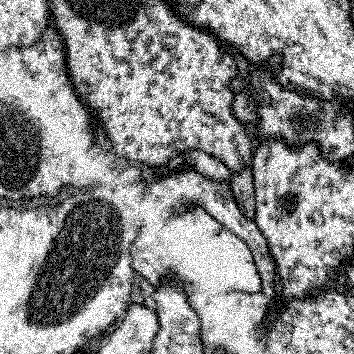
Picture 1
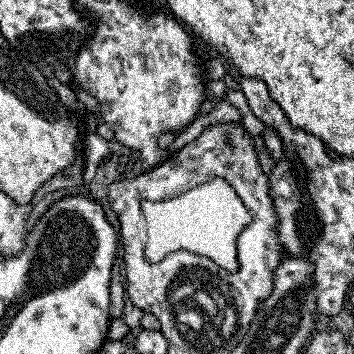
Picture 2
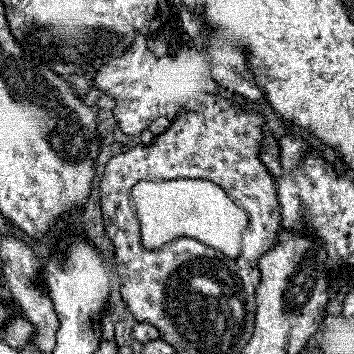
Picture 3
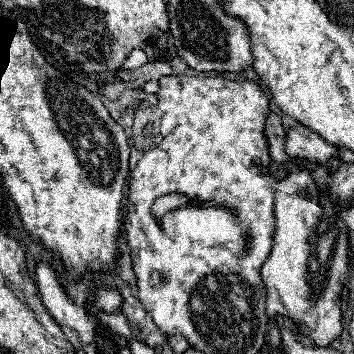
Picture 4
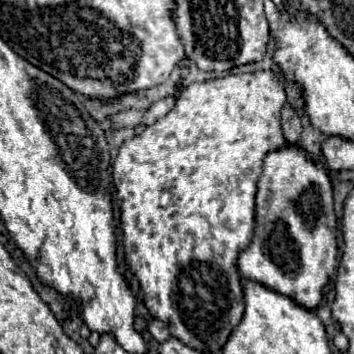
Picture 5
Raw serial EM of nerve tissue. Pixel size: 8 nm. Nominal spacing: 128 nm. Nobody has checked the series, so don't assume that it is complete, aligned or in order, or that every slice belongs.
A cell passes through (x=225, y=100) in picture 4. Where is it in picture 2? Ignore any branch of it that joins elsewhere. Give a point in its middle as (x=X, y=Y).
(x=191, y=325)

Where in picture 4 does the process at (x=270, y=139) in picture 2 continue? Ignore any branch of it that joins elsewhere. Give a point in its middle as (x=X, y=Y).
(x=302, y=144)

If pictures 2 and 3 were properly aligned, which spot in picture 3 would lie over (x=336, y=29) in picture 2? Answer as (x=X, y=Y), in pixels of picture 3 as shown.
(x=351, y=38)

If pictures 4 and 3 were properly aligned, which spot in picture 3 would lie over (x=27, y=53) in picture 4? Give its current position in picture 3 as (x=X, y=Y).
(x=3, y=45)

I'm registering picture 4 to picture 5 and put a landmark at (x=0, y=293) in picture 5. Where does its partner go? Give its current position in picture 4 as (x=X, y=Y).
(x=12, y=305)

